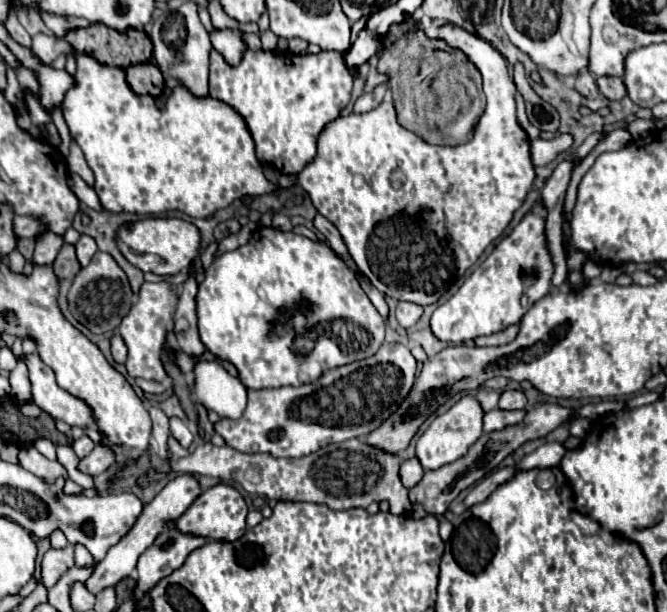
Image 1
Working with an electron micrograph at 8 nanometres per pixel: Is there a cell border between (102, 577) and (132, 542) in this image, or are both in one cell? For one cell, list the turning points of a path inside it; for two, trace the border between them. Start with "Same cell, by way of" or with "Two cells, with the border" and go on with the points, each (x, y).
Same cell, by way of (122, 565)

